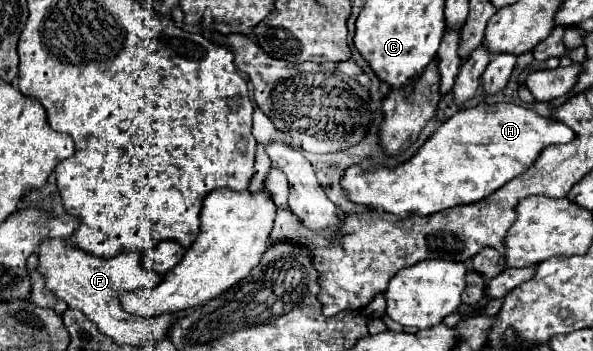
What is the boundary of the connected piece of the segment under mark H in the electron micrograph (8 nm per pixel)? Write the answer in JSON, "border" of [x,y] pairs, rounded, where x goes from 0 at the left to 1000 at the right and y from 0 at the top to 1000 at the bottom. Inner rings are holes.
{"border":[[[811,291],[801,308],[774,313],[767,330],[750,342],[727,387],[723,399],[700,433],[696,450],[683,456],[669,479],[653,479],[636,467],[632,456],[612,456],[609,467],[589,473],[582,496],[575,501],[575,536],[585,558],[585,570],[599,581],[612,581],[626,598],[646,598],[656,610],[666,610],[669,621],[690,621],[690,615],[723,615],[764,587],[794,581],[821,564],[838,536],[855,524],[862,507],[885,490],[912,439],[916,422],[929,410],[956,410],[966,399],[966,370],[956,365],[946,348],[916,336],[892,308],[872,302],[872,296],[818,296]]]}

